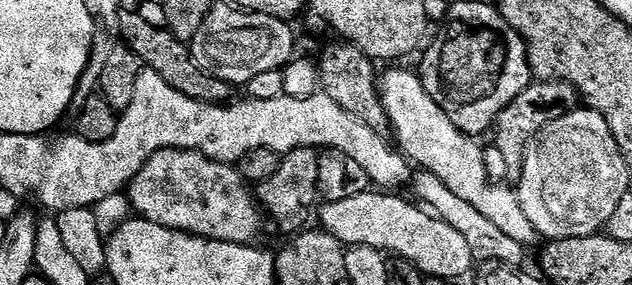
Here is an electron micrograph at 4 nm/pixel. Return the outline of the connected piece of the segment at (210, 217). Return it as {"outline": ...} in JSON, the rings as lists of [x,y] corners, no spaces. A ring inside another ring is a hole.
{"outline":[[[163,148],[147,162],[139,165],[126,189],[127,196],[137,217],[154,222],[158,226],[172,228],[176,232],[187,232],[189,236],[203,236],[205,240],[255,245],[259,241],[256,239],[259,238],[260,231],[263,230],[264,224],[266,225],[265,213],[239,167],[212,160],[190,148]]]}

